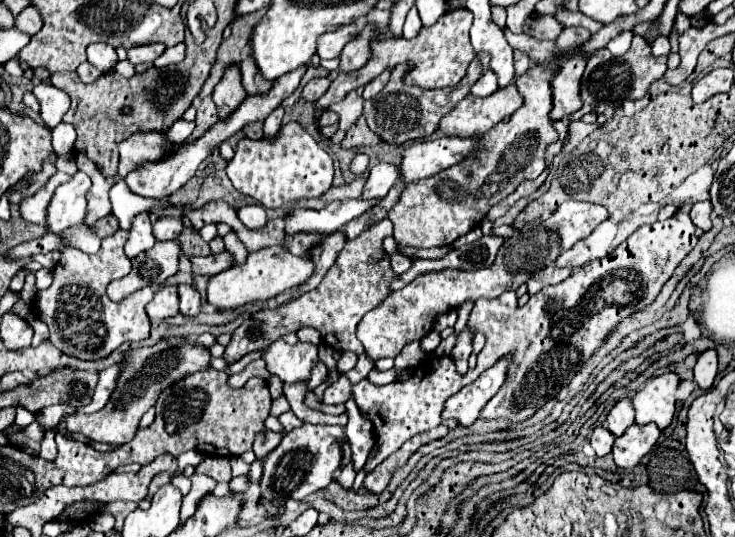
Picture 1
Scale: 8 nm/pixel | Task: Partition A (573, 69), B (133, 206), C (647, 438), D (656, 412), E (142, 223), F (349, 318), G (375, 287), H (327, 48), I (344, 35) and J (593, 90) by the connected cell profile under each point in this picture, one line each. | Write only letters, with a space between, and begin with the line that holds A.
A
B
C
D
E
F G
H I
J

